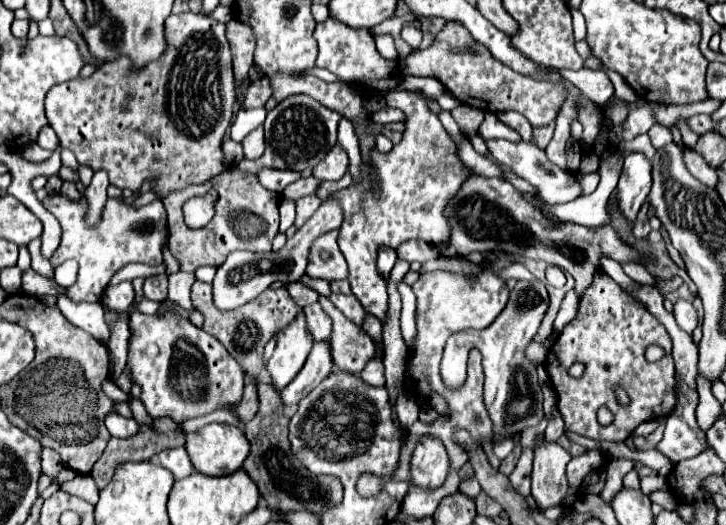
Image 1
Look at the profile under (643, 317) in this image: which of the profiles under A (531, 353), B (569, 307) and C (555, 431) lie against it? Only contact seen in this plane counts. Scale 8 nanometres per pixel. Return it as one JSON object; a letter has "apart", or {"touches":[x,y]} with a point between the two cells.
{"A":{"touches":[547,354]},"B":{"touches":[573,318]},"C":{"touches":[561,416]}}

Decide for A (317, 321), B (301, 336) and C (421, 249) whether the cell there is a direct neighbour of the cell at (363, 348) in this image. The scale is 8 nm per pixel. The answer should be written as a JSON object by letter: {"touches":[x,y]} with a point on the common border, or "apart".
{"A":{"touches":[328,316]},"B":"apart","C":"apart"}

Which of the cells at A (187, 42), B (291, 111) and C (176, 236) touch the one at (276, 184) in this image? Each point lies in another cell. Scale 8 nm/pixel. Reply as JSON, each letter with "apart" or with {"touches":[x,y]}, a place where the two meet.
{"A":"apart","B":{"touches":[278,170]},"C":{"touches":[266,187]}}

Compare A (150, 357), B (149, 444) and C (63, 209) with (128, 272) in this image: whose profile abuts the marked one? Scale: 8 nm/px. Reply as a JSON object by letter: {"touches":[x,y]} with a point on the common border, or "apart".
{"A":"apart","B":"apart","C":{"touches":[130,263]}}

